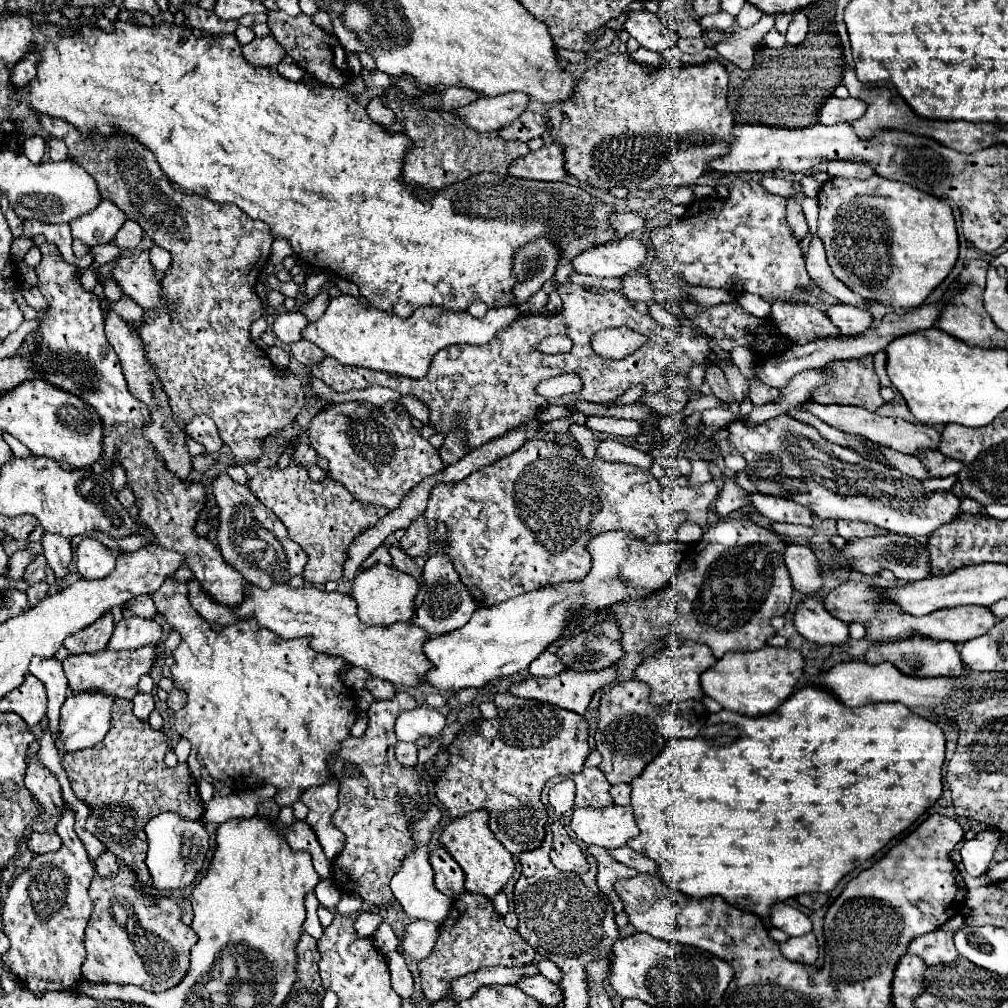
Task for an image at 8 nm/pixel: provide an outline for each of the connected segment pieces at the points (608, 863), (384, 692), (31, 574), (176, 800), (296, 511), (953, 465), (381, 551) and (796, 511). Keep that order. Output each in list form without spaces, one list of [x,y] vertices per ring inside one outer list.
[[[590,845],[588,851],[590,851],[590,853],[594,855],[594,859],[598,861],[598,887],[600,887],[600,891],[612,901],[614,911],[616,911],[616,913],[622,913],[622,911],[624,911],[624,903],[620,901],[618,893],[614,891],[614,883],[620,881],[620,879],[636,877],[638,871],[632,869],[632,867],[626,867],[626,865],[618,863],[616,859],[612,859],[610,853],[608,853],[608,849],[604,849],[604,847]]]
[[[370,679],[366,683],[366,689],[374,695],[374,699],[384,701],[384,699],[392,699],[394,697],[394,685],[384,681],[384,679]]]
[[[32,553],[34,559],[28,563],[28,569],[24,573],[24,583],[26,585],[34,585],[34,583],[40,583],[40,581],[46,581],[46,583],[54,583],[56,577],[52,575],[52,569],[48,569],[48,563],[44,561],[42,555],[38,553]]]
[[[116,699],[108,735],[94,747],[68,753],[62,759],[74,795],[90,807],[86,829],[98,837],[120,863],[134,869],[144,887],[150,883],[144,863],[148,849],[144,825],[148,819],[162,811],[176,811],[186,819],[200,821],[204,813],[198,785],[192,779],[188,765],[168,769],[164,763],[166,751],[166,735],[162,731],[152,731],[146,721],[136,719],[132,713],[132,701]]]
[[[294,463],[286,469],[264,469],[252,477],[248,485],[252,493],[284,523],[288,537],[308,553],[302,577],[312,585],[324,585],[332,579],[338,581],[342,577],[342,563],[346,559],[348,545],[358,537],[358,533],[376,525],[376,521],[388,513],[374,505],[368,505],[366,509],[348,493],[348,489],[344,489],[344,485],[330,477],[312,481],[308,471]]]
[[[922,451],[918,457],[928,467],[928,471],[932,473],[932,477],[956,475],[962,469],[960,461],[952,461],[948,457],[942,457],[940,451]]]
[[[380,545],[376,551],[372,551],[372,555],[362,563],[362,567],[360,567],[360,569],[368,569],[368,567],[372,567],[372,565],[376,565],[376,563],[392,565],[392,557],[390,557],[390,553],[386,551],[386,547],[384,547],[384,545]]]
[[[762,493],[750,495],[752,505],[768,517],[770,521],[782,521],[782,523],[800,523],[800,525],[812,525],[812,513],[804,505],[796,505],[794,501],[788,501],[784,497],[772,497]]]

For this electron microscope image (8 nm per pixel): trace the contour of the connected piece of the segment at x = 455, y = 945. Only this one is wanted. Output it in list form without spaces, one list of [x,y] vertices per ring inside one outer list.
[[[460,893],[448,917],[440,925],[440,935],[434,945],[434,951],[418,963],[420,969],[420,987],[424,997],[434,1003],[452,993],[452,981],[466,973],[478,971],[492,965],[526,965],[532,963],[536,951],[528,945],[520,933],[504,925],[504,917],[494,909],[492,901],[480,893]]]

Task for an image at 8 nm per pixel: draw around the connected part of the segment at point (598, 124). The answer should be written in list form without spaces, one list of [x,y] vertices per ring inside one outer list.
[[[626,53],[608,55],[590,67],[576,85],[576,97],[548,109],[550,133],[564,147],[564,167],[580,183],[608,191],[616,185],[628,191],[652,191],[670,185],[696,185],[696,179],[708,171],[710,157],[728,153],[734,117],[726,103],[728,73],[720,63],[702,65],[660,65],[648,67],[632,61]]]

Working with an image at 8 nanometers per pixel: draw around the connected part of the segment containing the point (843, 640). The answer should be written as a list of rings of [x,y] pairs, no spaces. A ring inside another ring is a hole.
[[[804,599],[796,613],[794,613],[794,625],[796,625],[796,631],[806,637],[808,641],[816,643],[816,645],[832,645],[832,647],[844,647],[848,645],[850,641],[850,635],[848,635],[848,625],[836,617],[832,617],[824,605],[822,605],[822,599]]]

